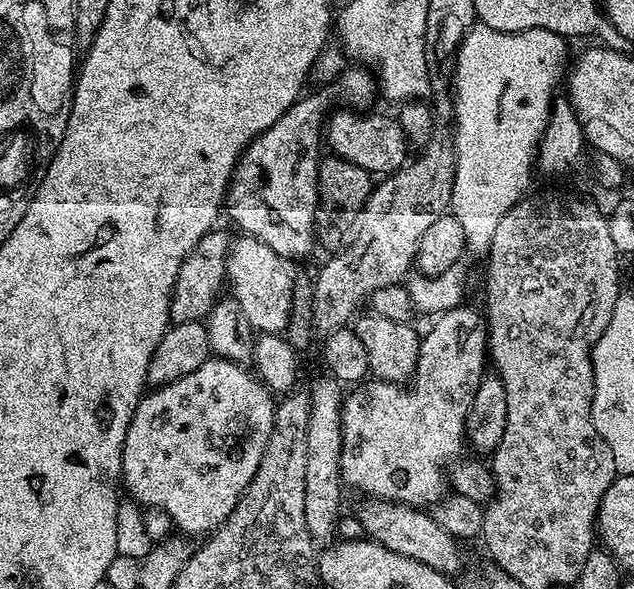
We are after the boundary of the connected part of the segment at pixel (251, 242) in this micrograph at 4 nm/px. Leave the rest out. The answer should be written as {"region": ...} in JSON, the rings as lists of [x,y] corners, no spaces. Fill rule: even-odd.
{"region":[[[242,235],[231,244],[230,254],[226,260],[226,280],[229,292],[235,301],[240,303],[240,311],[244,319],[258,333],[281,333],[285,334],[290,328],[290,318],[296,309],[296,296],[294,297],[294,283],[290,279],[290,269],[287,262],[268,243],[260,243],[260,239],[249,235]]]}

